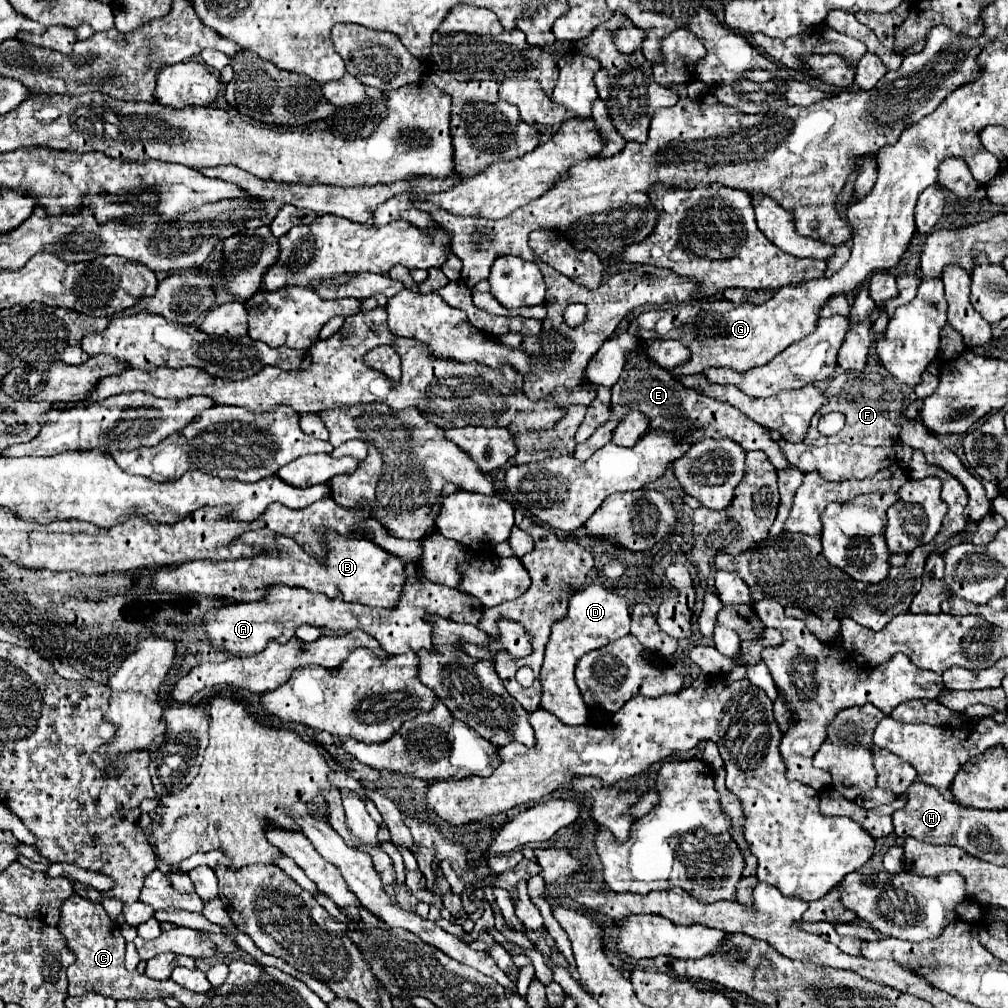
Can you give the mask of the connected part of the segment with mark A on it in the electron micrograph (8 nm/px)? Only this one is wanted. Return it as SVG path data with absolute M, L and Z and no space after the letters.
M374 519L368 521L368 529L370 533L374 533L372 541L376 545L380 545L388 553L394 553L406 561L408 581L406 581L406 591L402 593L398 607L378 609L378 607L366 607L360 603L346 603L340 599L330 599L322 593L312 593L306 589L272 587L262 601L236 603L236 605L226 605L222 609L210 611L202 625L202 629L210 635L210 643L234 653L236 657L248 657L266 649L268 641L278 641L278 643L290 641L300 625L314 625L314 627L326 627L332 631L346 631L346 633L354 629L362 629L364 633L372 635L380 643L380 647L388 651L390 655L402 655L402 653L418 651L418 649L434 649L432 625L428 621L432 615L458 621L458 623L472 623L472 625L476 625L482 619L484 605L474 595L466 595L446 585L426 581L426 577L422 575L422 565L420 565L422 563L420 541L406 541L406 539L396 539L392 535L386 535L382 525Z

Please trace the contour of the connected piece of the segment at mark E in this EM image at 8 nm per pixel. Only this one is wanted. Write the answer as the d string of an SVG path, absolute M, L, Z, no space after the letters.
M638 349L638 355L634 351L634 355L630 355L626 359L624 371L620 373L618 383L612 387L612 413L614 413L614 419L610 419L602 427L598 427L598 431L588 441L578 443L576 451L574 451L574 457L576 459L590 459L594 455L594 451L598 451L604 443L610 443L612 433L614 433L616 425L620 423L620 419L628 411L634 411L634 409L642 411L642 413L646 413L650 417L650 429L664 429L664 431L672 433L678 439L682 439L682 435L684 435L684 439L690 439L694 443L702 441L704 437L710 437L710 439L728 437L728 439L736 441L738 445L742 445L746 451L754 451L754 449L764 451L768 455L768 459L772 461L772 465L776 469L780 469L780 471L790 467L790 463L782 455L778 443L774 443L774 439L770 437L770 433L764 427L760 427L758 423L748 419L744 413L734 409L732 405L726 405L726 403L716 401L716 399L712 399L708 395L696 393L694 389L684 387L670 373L662 371L662 367L654 365L646 357L646 349Z

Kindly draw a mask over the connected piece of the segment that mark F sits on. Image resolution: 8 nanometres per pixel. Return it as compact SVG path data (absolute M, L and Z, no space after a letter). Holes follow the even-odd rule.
M844 371L830 381L830 385L826 389L826 397L828 397L828 403L824 407L820 407L818 413L812 417L804 443L808 443L808 445L862 443L862 445L878 447L878 445L894 445L898 441L898 421L902 415L904 397L902 397L900 387L894 377L884 377L880 373L866 373L866 371ZM830 411L844 413L846 425L838 435L824 437L816 429L816 425L818 425L818 419Z

